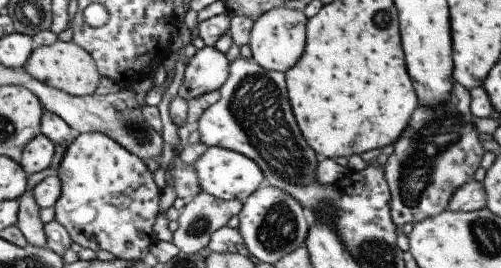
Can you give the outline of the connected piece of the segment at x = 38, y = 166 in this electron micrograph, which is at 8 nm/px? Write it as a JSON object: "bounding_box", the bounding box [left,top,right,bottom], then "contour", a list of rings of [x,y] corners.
{"bounding_box":[20,133,57,175],"contour":[[[41,133],[34,137],[25,148],[20,164],[28,175],[45,171],[54,162],[57,147],[55,142]]]}

